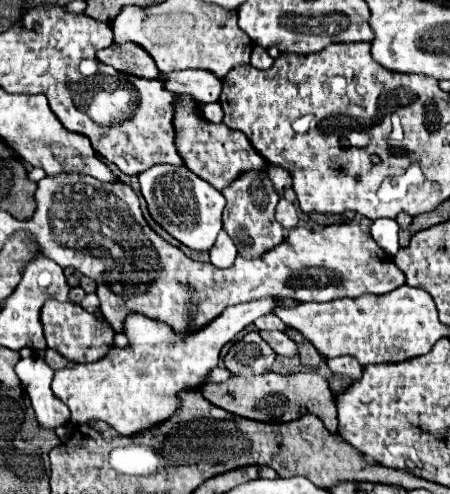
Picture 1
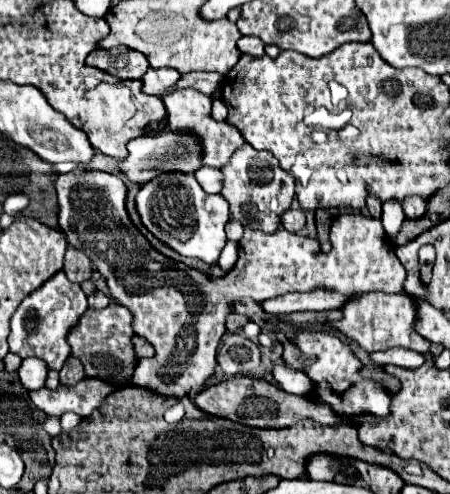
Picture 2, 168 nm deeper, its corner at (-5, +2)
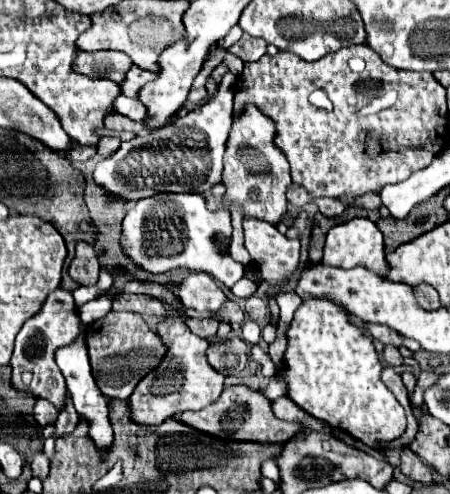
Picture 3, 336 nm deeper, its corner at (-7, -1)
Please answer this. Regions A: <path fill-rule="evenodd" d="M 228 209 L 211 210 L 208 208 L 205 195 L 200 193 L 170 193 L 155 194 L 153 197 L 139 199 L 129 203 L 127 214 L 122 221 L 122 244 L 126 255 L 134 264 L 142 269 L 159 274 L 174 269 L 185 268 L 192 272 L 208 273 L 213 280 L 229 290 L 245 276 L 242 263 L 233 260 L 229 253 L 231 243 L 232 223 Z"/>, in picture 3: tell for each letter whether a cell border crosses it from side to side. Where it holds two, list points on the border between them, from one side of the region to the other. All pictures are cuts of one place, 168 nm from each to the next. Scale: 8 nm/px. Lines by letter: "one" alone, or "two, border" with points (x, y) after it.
A: one

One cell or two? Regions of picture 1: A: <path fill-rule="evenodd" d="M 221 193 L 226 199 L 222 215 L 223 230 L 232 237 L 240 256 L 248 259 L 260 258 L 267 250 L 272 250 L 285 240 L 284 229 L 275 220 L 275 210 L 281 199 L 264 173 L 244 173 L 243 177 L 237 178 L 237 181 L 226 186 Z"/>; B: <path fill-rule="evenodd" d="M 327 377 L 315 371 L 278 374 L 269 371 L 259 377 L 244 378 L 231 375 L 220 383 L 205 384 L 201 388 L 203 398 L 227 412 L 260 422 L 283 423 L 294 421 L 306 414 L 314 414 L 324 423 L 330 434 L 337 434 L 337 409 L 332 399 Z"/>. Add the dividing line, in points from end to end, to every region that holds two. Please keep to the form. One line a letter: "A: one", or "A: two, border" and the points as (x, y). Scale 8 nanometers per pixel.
A: one
B: one

